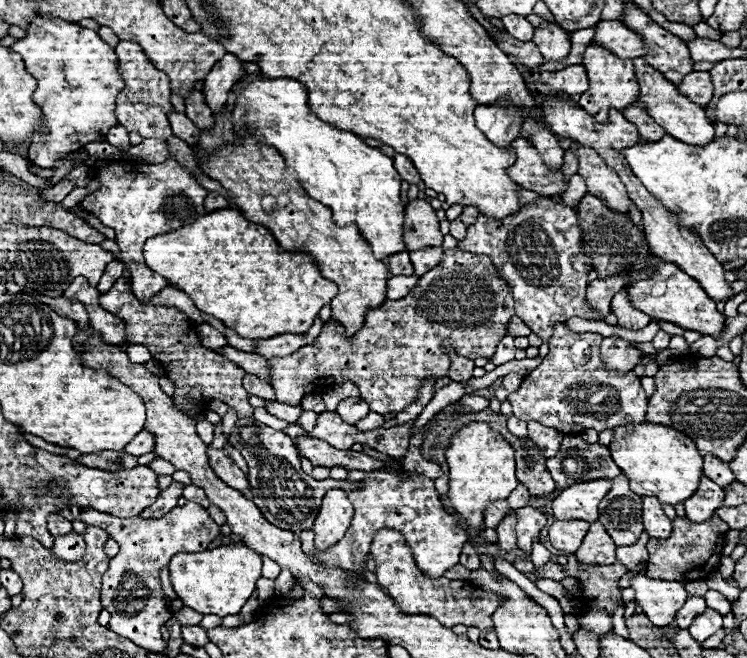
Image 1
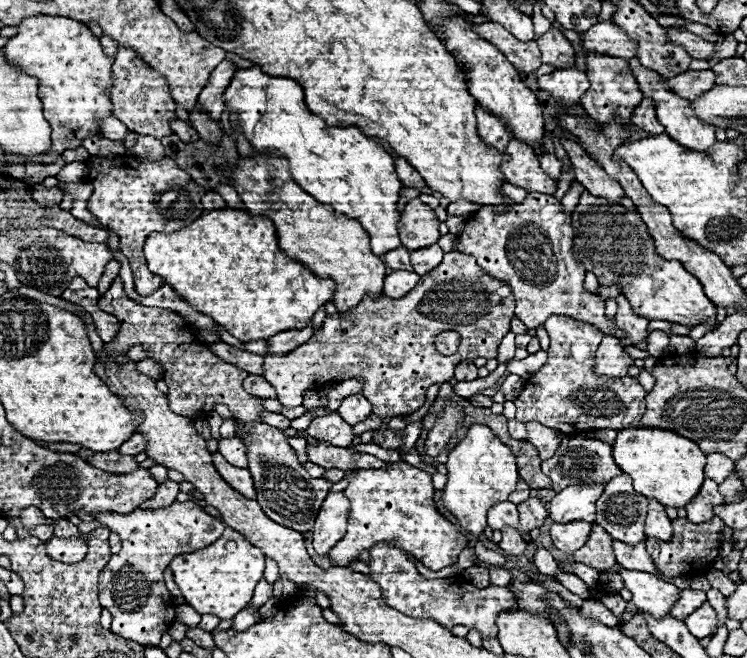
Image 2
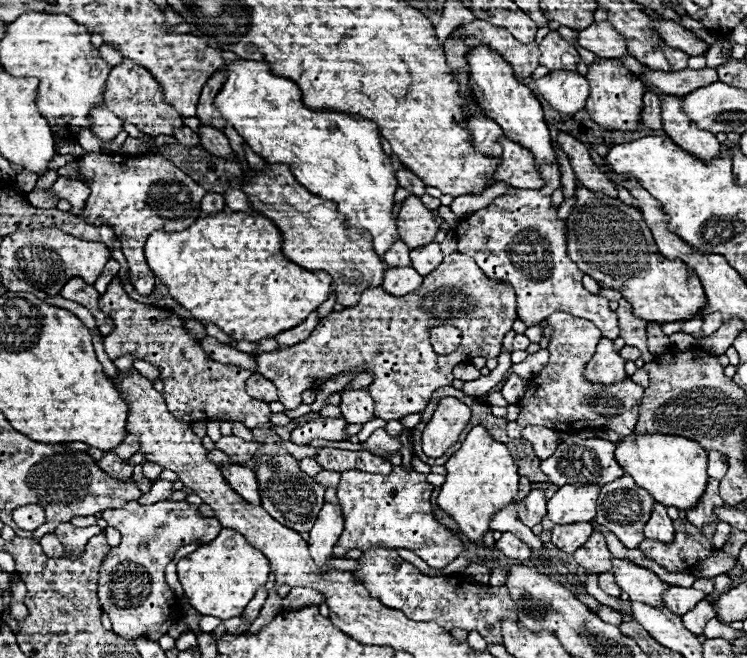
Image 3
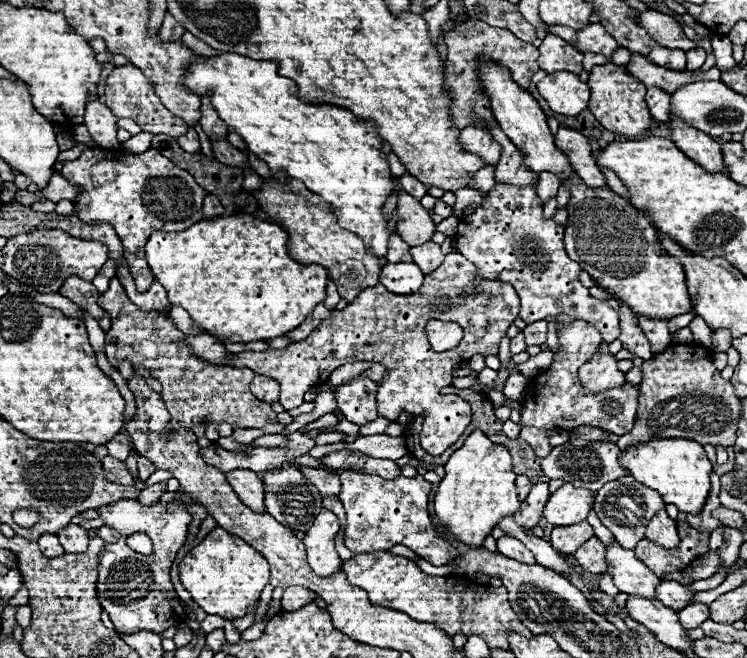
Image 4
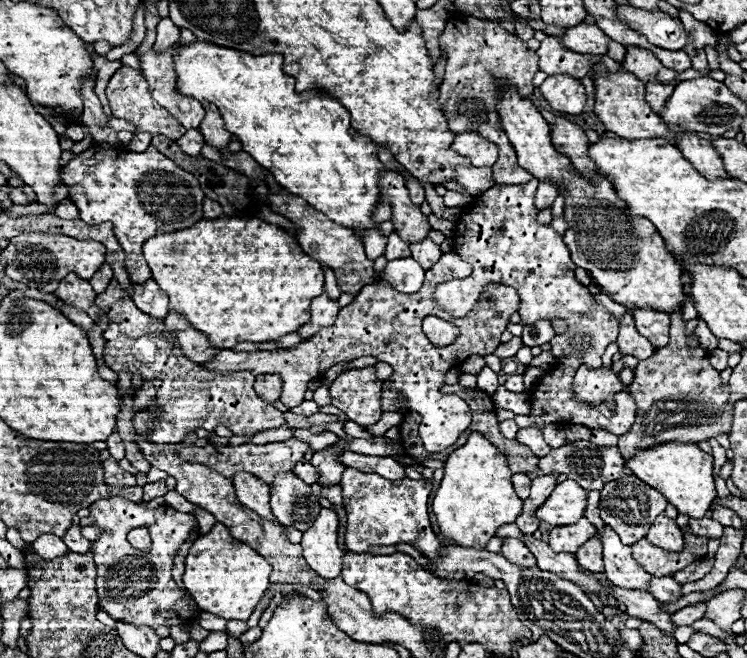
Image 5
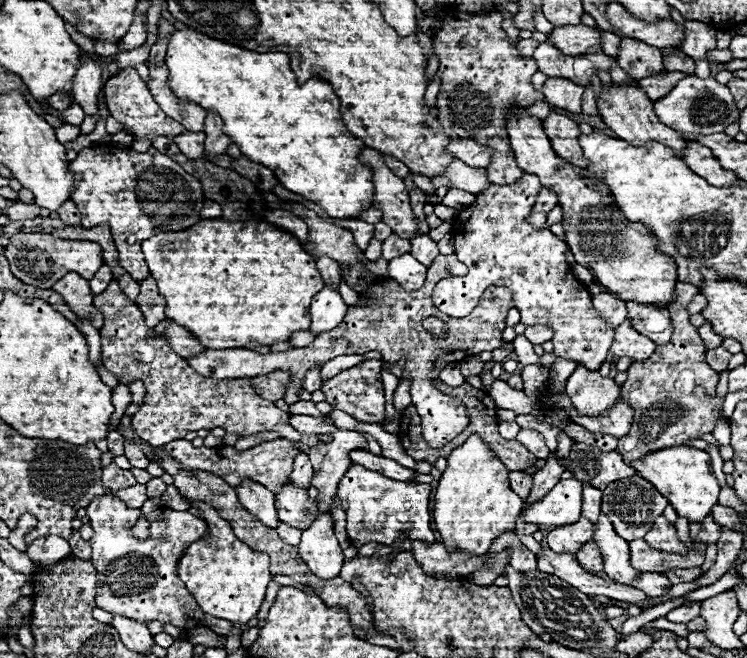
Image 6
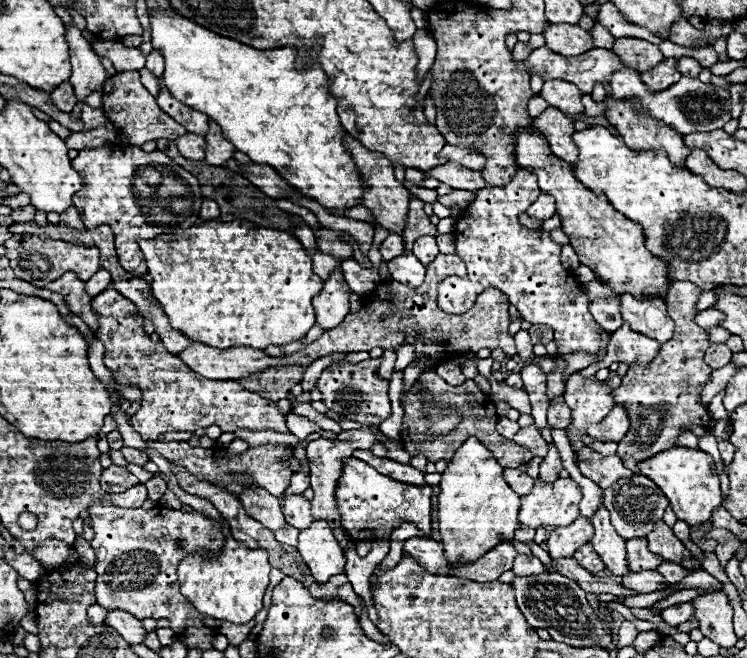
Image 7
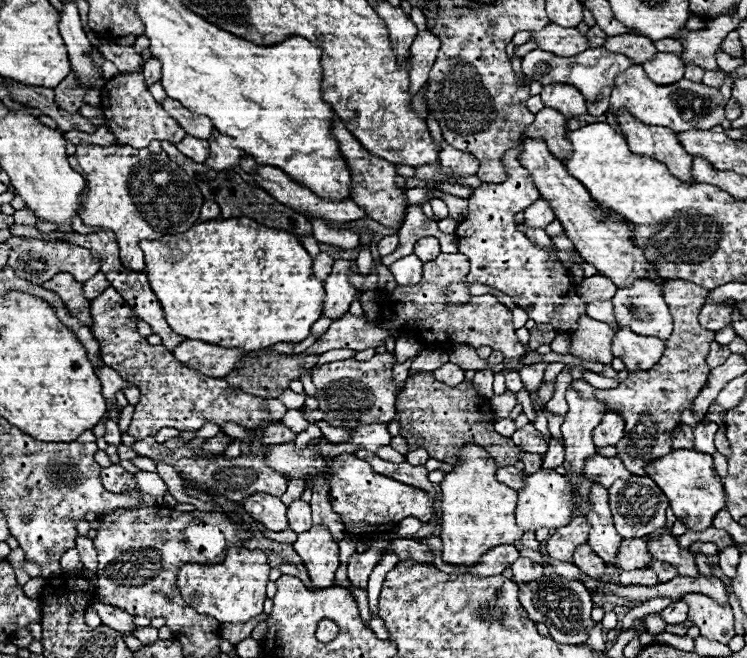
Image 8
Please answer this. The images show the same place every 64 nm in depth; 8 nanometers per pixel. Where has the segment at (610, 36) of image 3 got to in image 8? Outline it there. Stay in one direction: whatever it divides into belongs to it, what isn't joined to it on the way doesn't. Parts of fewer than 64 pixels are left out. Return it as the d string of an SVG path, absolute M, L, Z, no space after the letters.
M548 24L538 32L530 32L530 40L534 40L538 48L554 52L556 56L574 56L588 48L584 34L576 28L562 28L558 24Z

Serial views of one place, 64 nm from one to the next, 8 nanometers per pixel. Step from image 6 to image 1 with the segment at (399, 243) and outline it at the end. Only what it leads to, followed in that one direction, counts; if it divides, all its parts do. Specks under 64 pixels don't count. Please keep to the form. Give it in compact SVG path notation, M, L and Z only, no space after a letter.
M398 252L398 254L388 256L388 268L392 274L406 274L406 276L414 274L408 252Z

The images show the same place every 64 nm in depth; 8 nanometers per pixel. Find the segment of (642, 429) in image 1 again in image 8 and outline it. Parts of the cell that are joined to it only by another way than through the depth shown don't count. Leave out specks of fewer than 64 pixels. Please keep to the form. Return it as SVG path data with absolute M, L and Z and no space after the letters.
M672 450L668 456L662 456L660 460L648 464L646 474L664 490L676 518L688 530L700 532L712 526L716 512L726 508L726 492L720 476L716 474L710 454L702 454L696 450Z

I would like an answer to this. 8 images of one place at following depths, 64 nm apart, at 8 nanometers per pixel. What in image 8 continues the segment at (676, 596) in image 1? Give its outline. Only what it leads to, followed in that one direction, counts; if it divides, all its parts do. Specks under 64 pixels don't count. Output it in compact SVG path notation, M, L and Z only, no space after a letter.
M594 480L590 482L592 482L590 496L588 496L590 508L586 514L586 520L590 524L588 544L606 564L614 564L614 556L618 552L622 536L614 528L614 520L608 506L608 488L600 486Z

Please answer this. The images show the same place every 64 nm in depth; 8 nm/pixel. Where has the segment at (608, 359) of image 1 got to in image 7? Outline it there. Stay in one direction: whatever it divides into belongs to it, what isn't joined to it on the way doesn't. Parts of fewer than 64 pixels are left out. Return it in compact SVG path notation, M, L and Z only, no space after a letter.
M572 374L566 382L564 400L570 406L572 416L564 432L570 438L574 454L586 448L586 444L582 442L582 438L586 436L586 428L590 424L598 424L614 408L610 392L612 388L602 386L594 376L582 378L580 374Z

